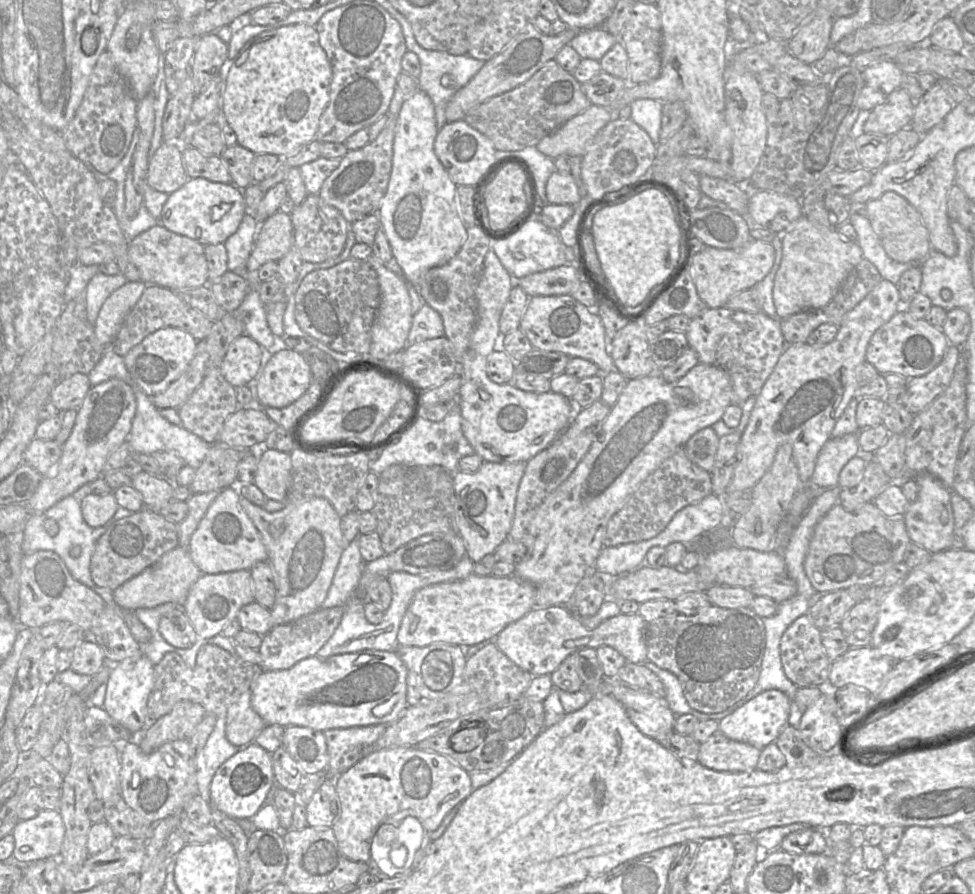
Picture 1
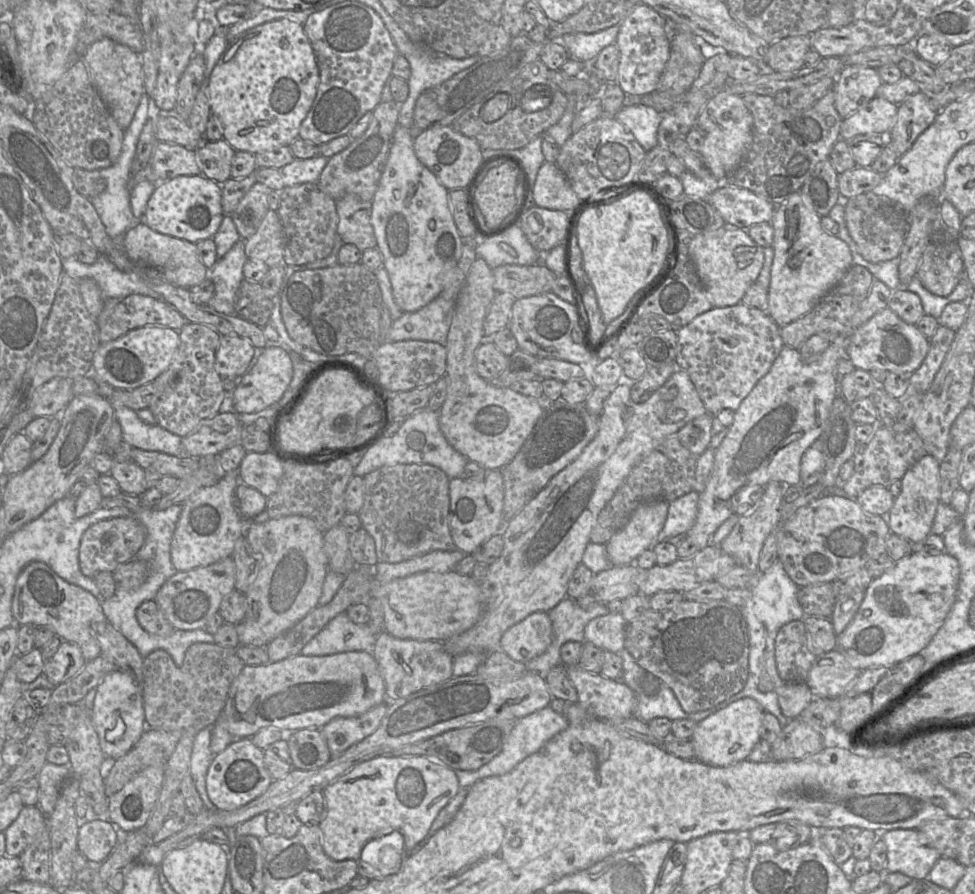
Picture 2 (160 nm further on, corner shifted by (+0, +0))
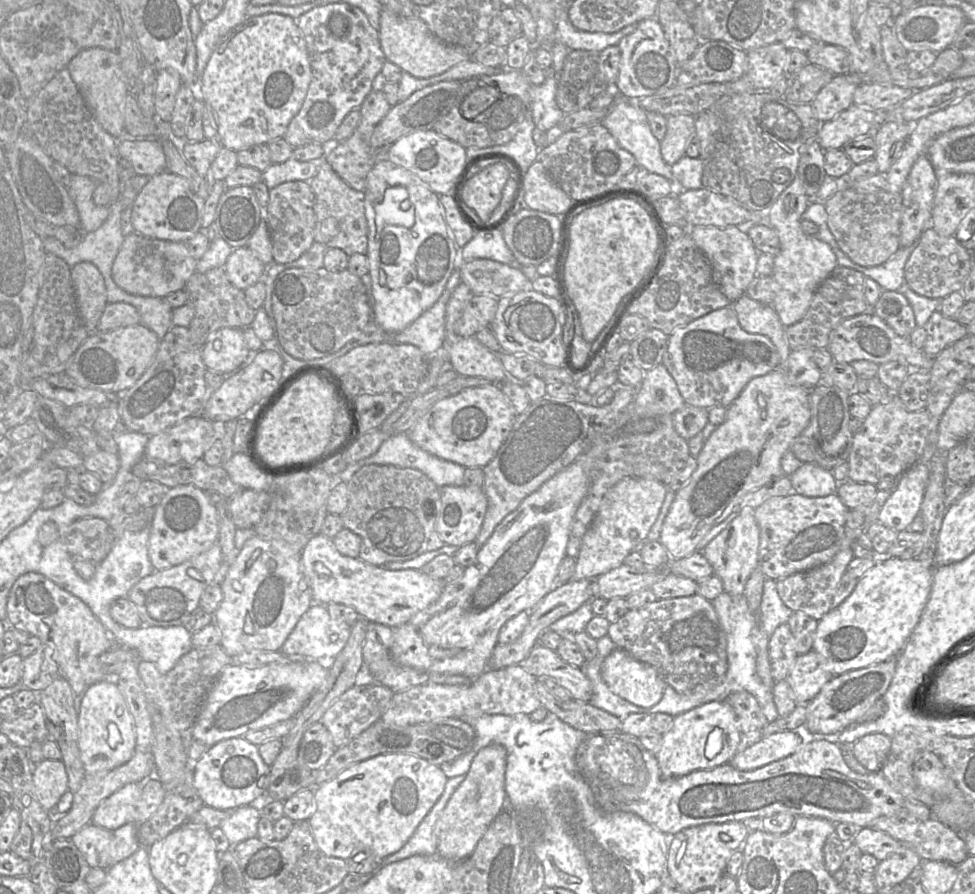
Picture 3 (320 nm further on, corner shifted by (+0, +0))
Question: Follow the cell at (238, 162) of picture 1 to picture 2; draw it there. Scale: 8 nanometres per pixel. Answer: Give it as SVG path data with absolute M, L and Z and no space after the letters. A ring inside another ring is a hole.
M224 139L204 141L195 149L201 175L222 184L231 178L231 162L236 150Z

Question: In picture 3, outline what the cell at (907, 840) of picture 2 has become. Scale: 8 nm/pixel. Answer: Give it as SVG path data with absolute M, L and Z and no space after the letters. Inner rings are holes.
M871 827L860 828L852 841L863 853L871 854L879 861L898 852L903 845L889 834Z

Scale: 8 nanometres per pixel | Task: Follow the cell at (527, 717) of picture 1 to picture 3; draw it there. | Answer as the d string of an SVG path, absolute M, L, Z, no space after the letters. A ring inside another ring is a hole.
M437 718L409 726L395 726L377 720L349 743L335 749L328 762L313 772L313 787L319 786L342 772L347 767L383 754L413 754L440 766L471 751L476 740L476 733L468 722L456 718Z

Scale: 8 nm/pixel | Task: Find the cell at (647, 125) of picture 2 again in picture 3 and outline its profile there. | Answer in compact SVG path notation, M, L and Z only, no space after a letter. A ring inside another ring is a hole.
M617 95L614 103L608 109L606 117L602 121L618 144L631 153L642 170L661 175L675 185L675 176L672 173L672 165L668 165L662 158L660 141L651 132L646 111L636 104L636 100L630 100Z

